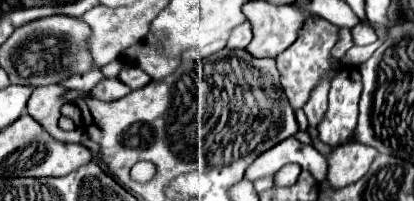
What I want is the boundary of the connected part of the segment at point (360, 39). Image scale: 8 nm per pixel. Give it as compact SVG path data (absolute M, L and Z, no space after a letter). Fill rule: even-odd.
M359 22L352 28L352 36L354 36L354 44L356 46L366 46L375 42L378 37L369 23Z

